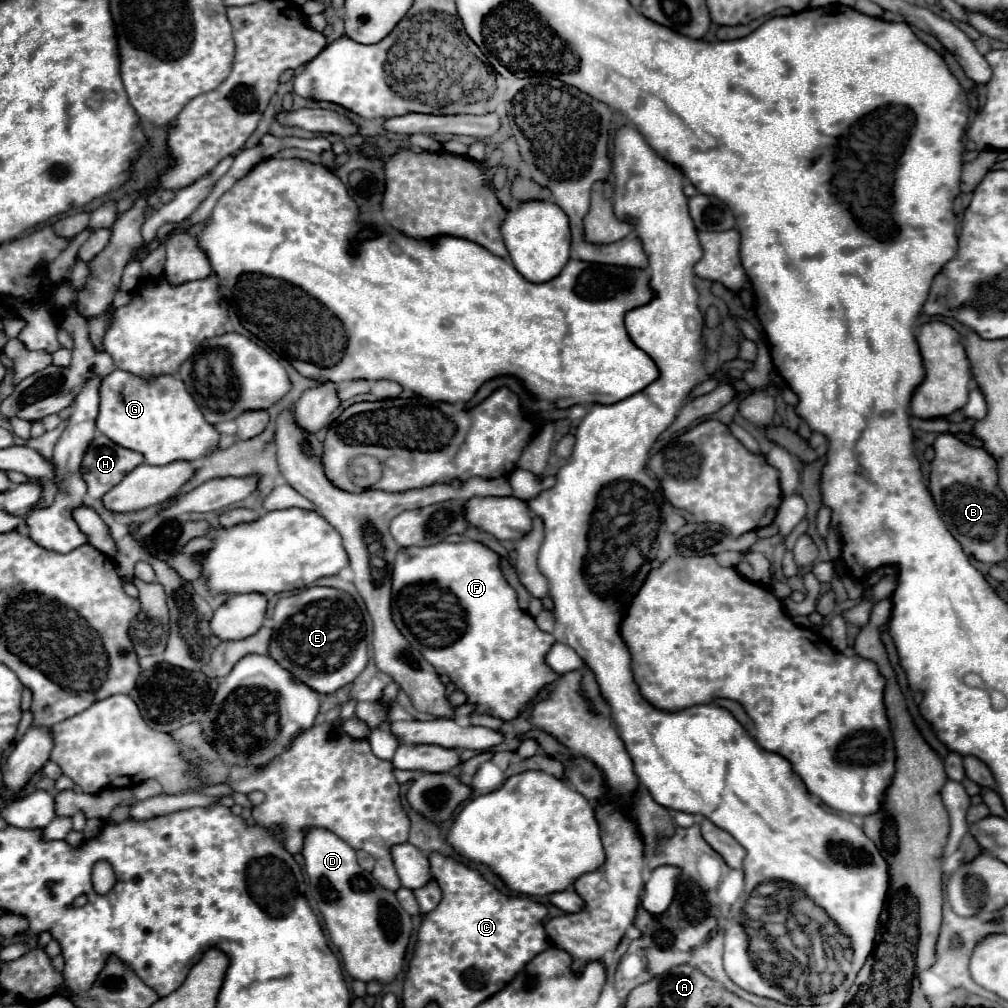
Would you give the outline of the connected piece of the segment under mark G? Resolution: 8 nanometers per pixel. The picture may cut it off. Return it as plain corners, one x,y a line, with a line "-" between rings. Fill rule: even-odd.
115,369
101,381
99,395
97,429
107,437
135,435
135,451
143,453
145,461
151,465
167,465
179,459
195,461
219,443
217,429
203,419
203,413
183,387
183,381
175,375
147,381
-
139,435
143,435
143,439
139,439

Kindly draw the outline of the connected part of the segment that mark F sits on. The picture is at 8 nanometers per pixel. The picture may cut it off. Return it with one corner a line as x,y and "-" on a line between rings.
441,541
427,547
399,549
393,569
393,621
411,647
415,647
439,675
447,675
451,683
465,693
467,703
475,705
473,713
511,721
547,683
561,677
545,663
545,655
557,639
541,631
535,619
519,607
515,589
501,573
501,557
483,543

